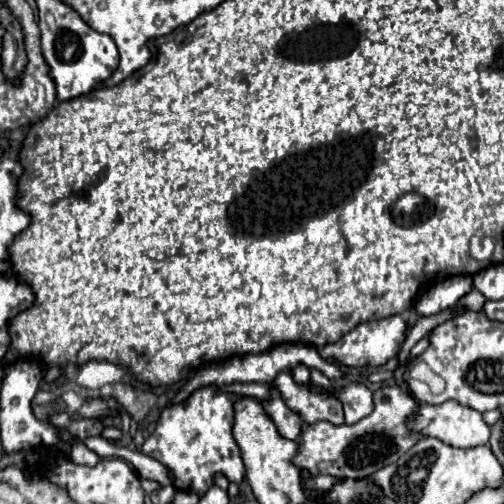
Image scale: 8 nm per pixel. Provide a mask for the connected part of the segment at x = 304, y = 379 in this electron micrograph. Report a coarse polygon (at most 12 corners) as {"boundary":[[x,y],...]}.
{"boundary":[[296,365],[290,375],[300,385],[310,383],[306,365]]}

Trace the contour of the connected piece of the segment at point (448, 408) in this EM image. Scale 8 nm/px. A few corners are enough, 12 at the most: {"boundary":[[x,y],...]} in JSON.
{"boundary":[[456,401],[420,405],[408,425],[452,447],[486,445],[482,413]]}

